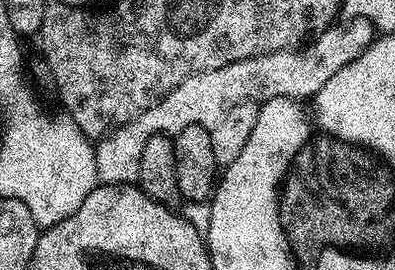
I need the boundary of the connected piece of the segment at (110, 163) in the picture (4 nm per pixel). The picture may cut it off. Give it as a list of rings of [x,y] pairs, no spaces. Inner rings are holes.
[[[347,17],[342,21],[336,21],[319,32],[302,49],[233,61],[216,71],[197,73],[181,81],[181,85],[174,87],[158,103],[114,128],[94,144],[99,183],[134,184],[139,178],[141,149],[145,149],[145,141],[149,141],[149,137],[154,135],[162,133],[174,136],[175,132],[189,125],[201,125],[210,129],[238,103],[266,101],[277,97],[310,100],[319,92],[321,85],[325,85],[325,81],[329,81],[333,73],[337,73],[337,69],[345,69],[345,65],[349,65],[349,61],[353,61],[376,38],[374,25],[365,17]]]

